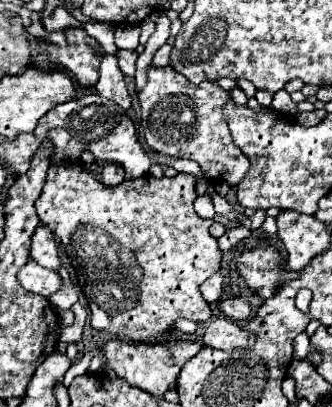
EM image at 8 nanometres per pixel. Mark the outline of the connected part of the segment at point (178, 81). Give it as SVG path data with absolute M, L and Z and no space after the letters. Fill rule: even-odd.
M171 66L149 68L149 82L139 92L141 104L141 126L145 142L157 144L149 146L161 154L173 154L177 158L195 160L205 178L211 182L227 182L237 186L247 170L249 158L233 144L227 122L223 120L223 106L231 100L231 94L223 90L217 82L201 82L199 86L189 82L181 72L175 72ZM171 136L177 136L177 146L159 146L169 142Z

